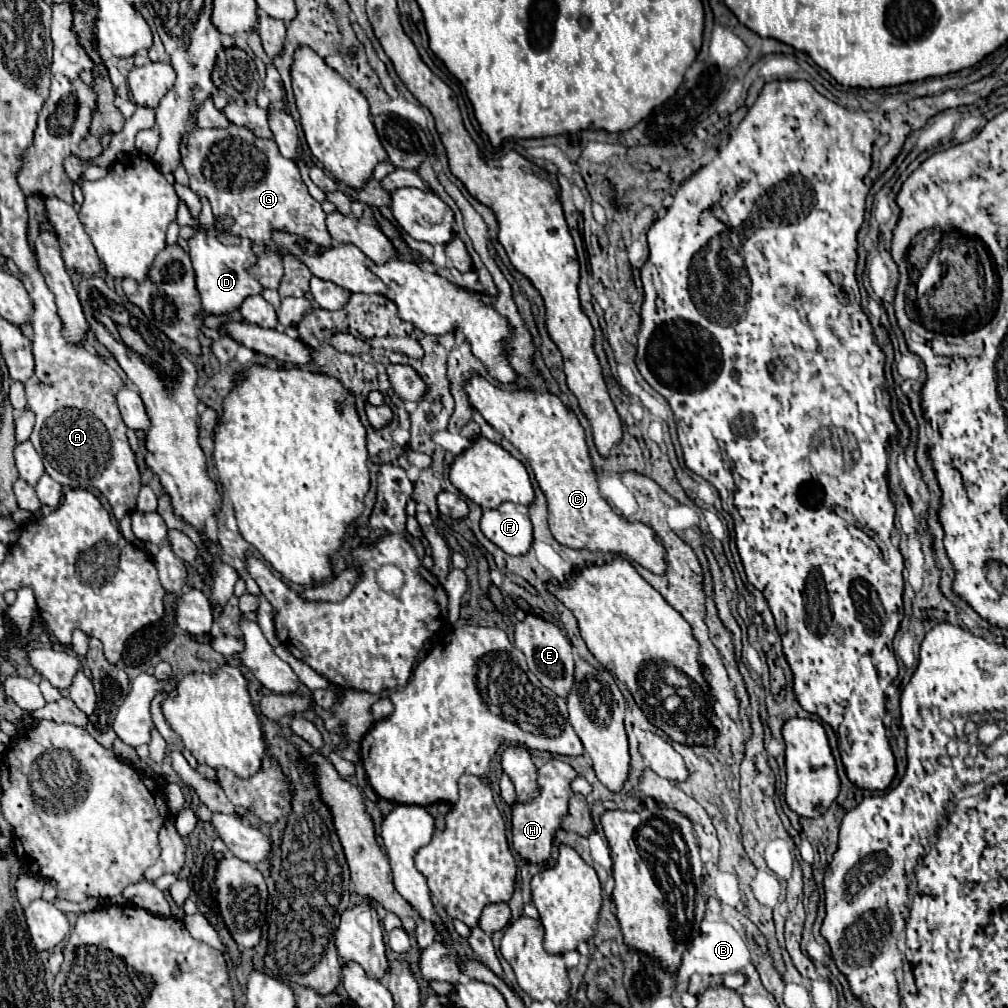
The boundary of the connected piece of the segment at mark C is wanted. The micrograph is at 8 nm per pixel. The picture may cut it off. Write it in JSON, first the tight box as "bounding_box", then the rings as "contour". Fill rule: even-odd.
{"bounding_box":[466,376,666,574],"contour":[[[482,376],[470,378],[470,382],[466,382],[466,392],[484,420],[510,440],[510,444],[528,460],[542,492],[546,494],[550,530],[560,544],[574,550],[628,554],[630,560],[654,574],[666,572],[666,550],[658,542],[656,532],[644,522],[628,522],[624,516],[618,516],[600,494],[584,430],[576,414],[572,414],[558,396],[548,390],[506,392],[492,386]]]}

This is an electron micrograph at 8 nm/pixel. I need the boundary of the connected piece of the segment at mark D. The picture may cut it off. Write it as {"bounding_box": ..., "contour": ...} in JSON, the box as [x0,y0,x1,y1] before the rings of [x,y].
{"bounding_box":[188,226,262,316],"contour":[[[198,226],[198,234],[194,238],[190,238],[188,244],[190,244],[190,258],[192,258],[192,264],[196,270],[198,292],[200,292],[202,306],[206,312],[216,314],[216,316],[228,316],[240,308],[244,298],[262,292],[260,282],[254,280],[246,270],[250,264],[254,264],[254,252],[252,252],[250,240],[240,240],[234,246],[224,246],[218,240],[214,228],[204,232]]]}

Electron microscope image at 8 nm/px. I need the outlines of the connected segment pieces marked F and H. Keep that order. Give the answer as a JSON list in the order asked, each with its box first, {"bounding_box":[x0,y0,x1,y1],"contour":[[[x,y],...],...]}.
[{"bounding_box":[480,502,532,556],"contour":[[[504,502],[494,510],[484,510],[480,528],[484,536],[510,556],[522,556],[532,546],[532,522],[528,510]]]},{"bounding_box":[512,760,576,866],"contour":[[[550,760],[538,770],[538,784],[542,794],[534,802],[516,802],[512,808],[512,846],[514,850],[532,864],[546,866],[552,854],[552,842],[556,830],[562,828],[562,818],[568,814],[568,800],[572,796],[570,782],[576,778],[576,770],[562,760]]]}]

